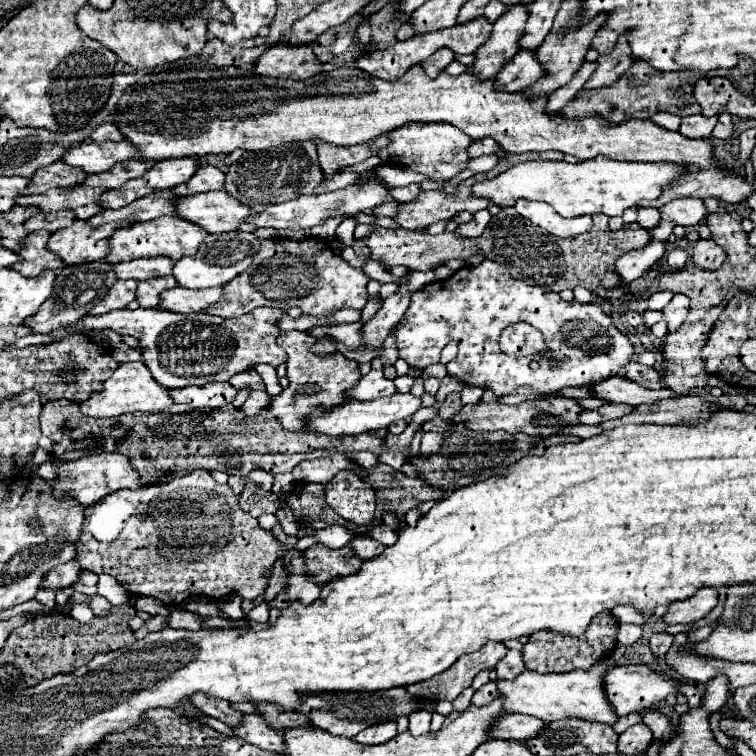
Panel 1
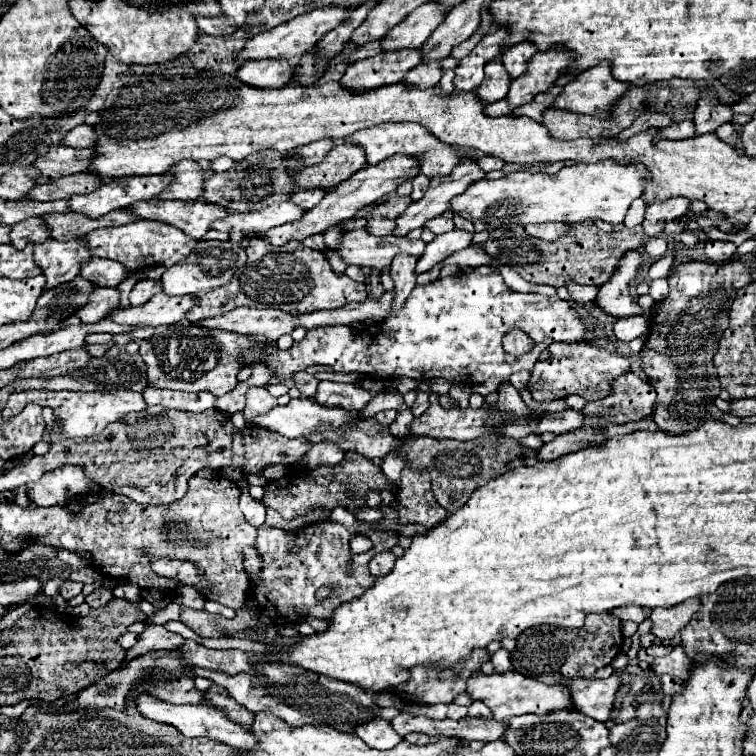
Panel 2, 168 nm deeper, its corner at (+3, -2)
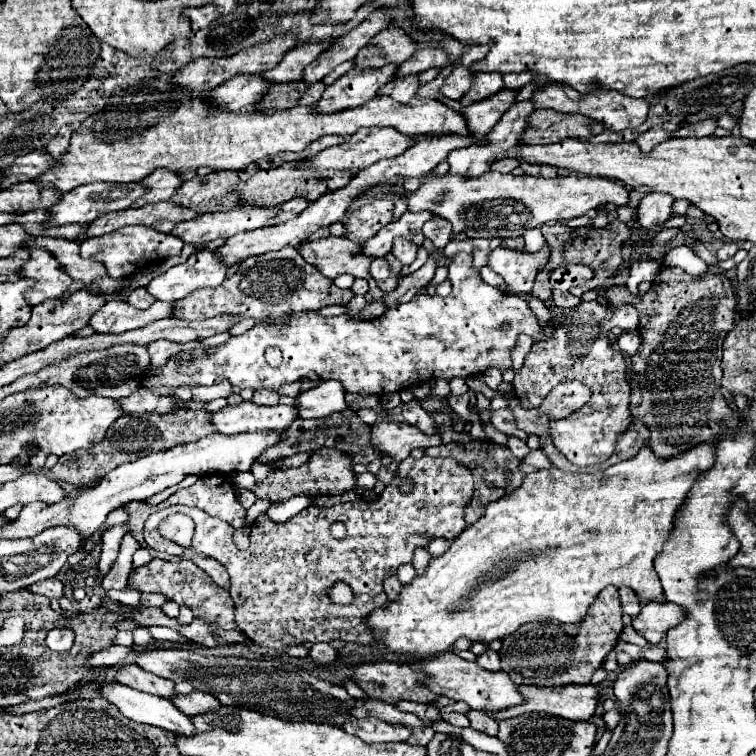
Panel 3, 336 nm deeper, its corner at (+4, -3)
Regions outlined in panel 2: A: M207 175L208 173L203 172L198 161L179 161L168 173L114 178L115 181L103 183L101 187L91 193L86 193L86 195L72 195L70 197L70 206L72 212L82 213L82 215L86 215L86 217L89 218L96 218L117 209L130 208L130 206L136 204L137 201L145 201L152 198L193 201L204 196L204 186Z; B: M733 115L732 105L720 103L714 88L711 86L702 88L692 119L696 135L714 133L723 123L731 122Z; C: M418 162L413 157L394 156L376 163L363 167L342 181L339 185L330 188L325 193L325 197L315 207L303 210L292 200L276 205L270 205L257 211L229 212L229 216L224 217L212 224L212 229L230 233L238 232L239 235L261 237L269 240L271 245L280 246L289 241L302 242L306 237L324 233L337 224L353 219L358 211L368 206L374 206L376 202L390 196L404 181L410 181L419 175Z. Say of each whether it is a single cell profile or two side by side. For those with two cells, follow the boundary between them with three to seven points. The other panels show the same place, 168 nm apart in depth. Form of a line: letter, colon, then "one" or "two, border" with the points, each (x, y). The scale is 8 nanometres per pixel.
A: two, border (168, 172), (172, 175), (172, 180), (158, 194), (158, 197)
B: one
C: two, border (308, 212), (298, 220), (292, 220), (269, 228), (264, 232), (255, 232), (253, 234)

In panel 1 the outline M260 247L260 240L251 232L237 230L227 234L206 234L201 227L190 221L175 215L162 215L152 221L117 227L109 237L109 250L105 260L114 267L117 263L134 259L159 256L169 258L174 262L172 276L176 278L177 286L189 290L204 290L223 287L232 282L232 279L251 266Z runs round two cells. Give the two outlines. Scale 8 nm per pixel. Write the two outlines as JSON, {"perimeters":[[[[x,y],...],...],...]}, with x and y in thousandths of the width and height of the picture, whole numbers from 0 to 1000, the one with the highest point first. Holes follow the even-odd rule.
{"perimeters":[[[[214,284],[201,292],[173,295],[169,300],[155,300],[144,313],[144,331],[139,344],[149,353],[160,347],[210,339],[233,347],[243,339],[258,337],[262,333],[265,320],[270,317],[272,311],[266,300],[251,295],[251,292],[238,290],[231,284]]],[[[313,304],[300,310],[274,310],[258,337],[243,339],[230,347],[228,365],[233,368],[234,378],[250,384],[295,380],[332,352],[344,327],[344,317],[332,307]]]]}

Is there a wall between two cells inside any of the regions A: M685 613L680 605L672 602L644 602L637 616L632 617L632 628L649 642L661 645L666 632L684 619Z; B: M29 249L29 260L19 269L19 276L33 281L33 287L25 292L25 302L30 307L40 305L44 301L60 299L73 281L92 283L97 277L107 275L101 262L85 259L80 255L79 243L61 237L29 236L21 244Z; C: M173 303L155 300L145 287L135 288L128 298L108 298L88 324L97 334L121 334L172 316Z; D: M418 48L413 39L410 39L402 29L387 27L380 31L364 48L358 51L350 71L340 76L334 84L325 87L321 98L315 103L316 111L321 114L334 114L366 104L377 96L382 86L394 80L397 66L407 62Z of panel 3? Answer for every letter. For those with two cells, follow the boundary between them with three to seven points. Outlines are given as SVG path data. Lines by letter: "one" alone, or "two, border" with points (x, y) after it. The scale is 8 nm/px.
A: one
B: two, border (29, 249), (35, 247), (45, 249), (73, 280)
C: two, border (155, 300), (144, 308), (137, 308), (124, 301)
D: two, border (353, 67), (359, 69), (379, 68), (386, 64), (393, 64), (396, 67)

